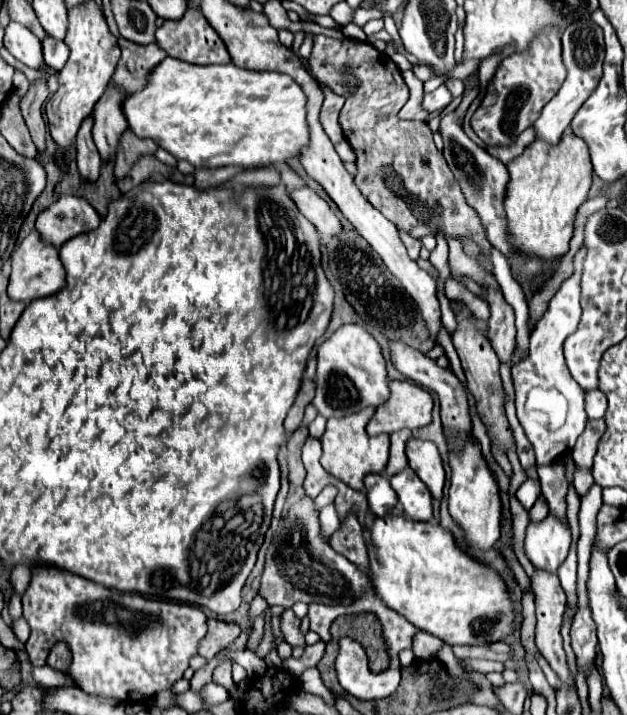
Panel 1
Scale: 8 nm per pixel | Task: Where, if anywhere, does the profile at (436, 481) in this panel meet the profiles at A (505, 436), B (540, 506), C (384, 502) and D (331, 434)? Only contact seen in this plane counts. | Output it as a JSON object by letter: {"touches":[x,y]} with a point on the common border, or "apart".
{"A":"apart","B":"apart","C":"apart","D":"apart"}

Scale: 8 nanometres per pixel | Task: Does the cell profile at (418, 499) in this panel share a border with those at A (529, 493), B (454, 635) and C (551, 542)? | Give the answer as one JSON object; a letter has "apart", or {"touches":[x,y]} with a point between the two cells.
{"A":"apart","B":{"touches":[416,520]},"C":"apart"}

